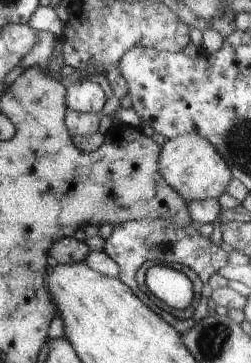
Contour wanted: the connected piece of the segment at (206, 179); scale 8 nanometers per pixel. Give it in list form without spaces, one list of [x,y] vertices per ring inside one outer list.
[[[181,134],[171,138],[160,148],[158,160],[159,174],[167,180],[167,184],[181,194],[186,202],[191,200],[218,199],[227,191],[229,182],[233,179],[229,166],[215,150],[215,146],[199,134]]]

